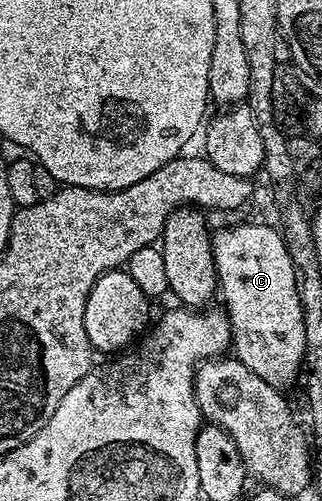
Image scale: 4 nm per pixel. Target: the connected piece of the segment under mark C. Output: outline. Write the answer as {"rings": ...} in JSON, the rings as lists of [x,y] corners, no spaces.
{"rings":[[[245,222],[242,226],[229,226],[212,235],[213,259],[217,269],[219,294],[225,303],[224,309],[229,316],[229,327],[233,333],[232,353],[255,376],[267,380],[267,384],[286,388],[298,380],[305,360],[304,312],[296,292],[295,268],[291,255],[284,242],[284,236],[276,225],[264,226],[261,222]]]}

